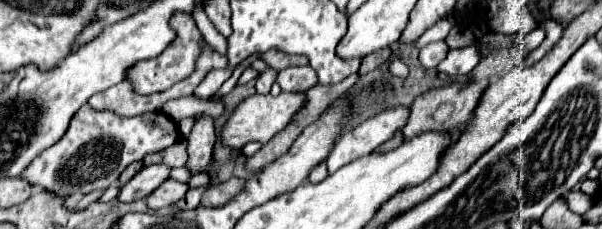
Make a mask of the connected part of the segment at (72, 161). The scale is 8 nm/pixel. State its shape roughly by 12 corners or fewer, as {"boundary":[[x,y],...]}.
{"boundary":[[84,104],[20,174],[60,198],[118,184],[180,138],[162,112]]}

